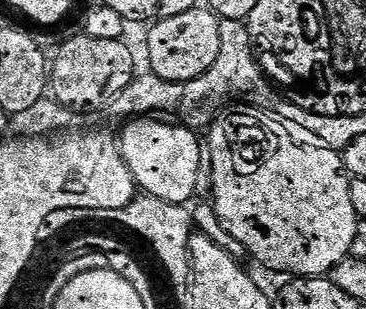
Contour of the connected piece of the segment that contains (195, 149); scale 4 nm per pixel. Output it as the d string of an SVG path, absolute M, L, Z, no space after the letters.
M133 119L126 125L129 126L119 133L121 157L137 182L138 190L167 203L189 203L201 177L201 161L203 165L203 145L197 142L198 134L165 119Z

